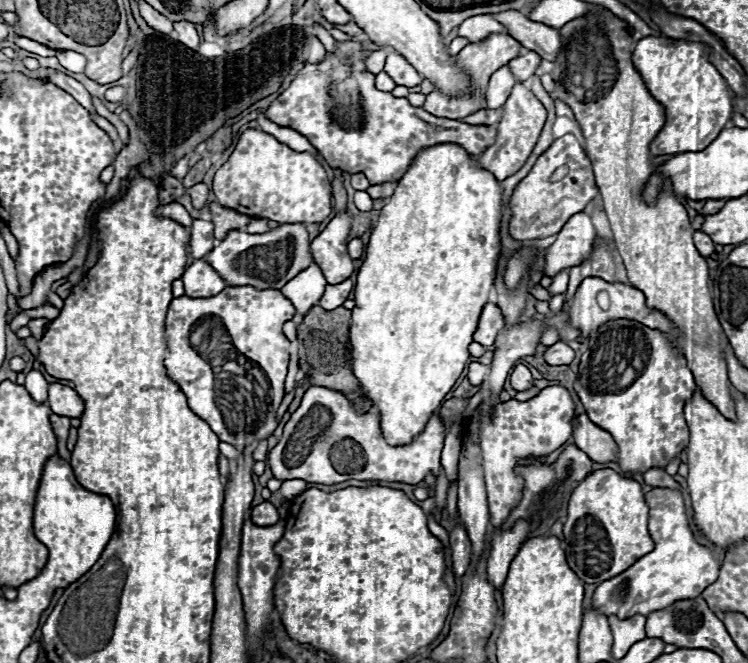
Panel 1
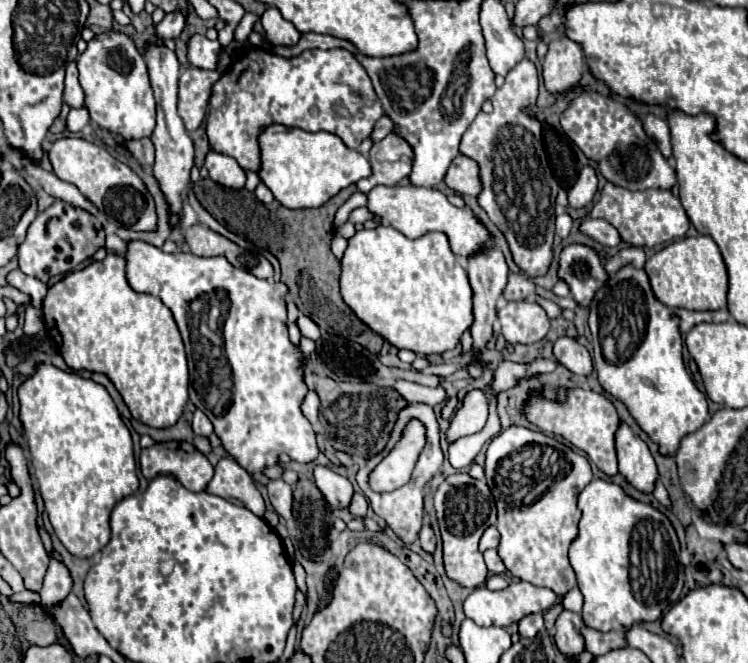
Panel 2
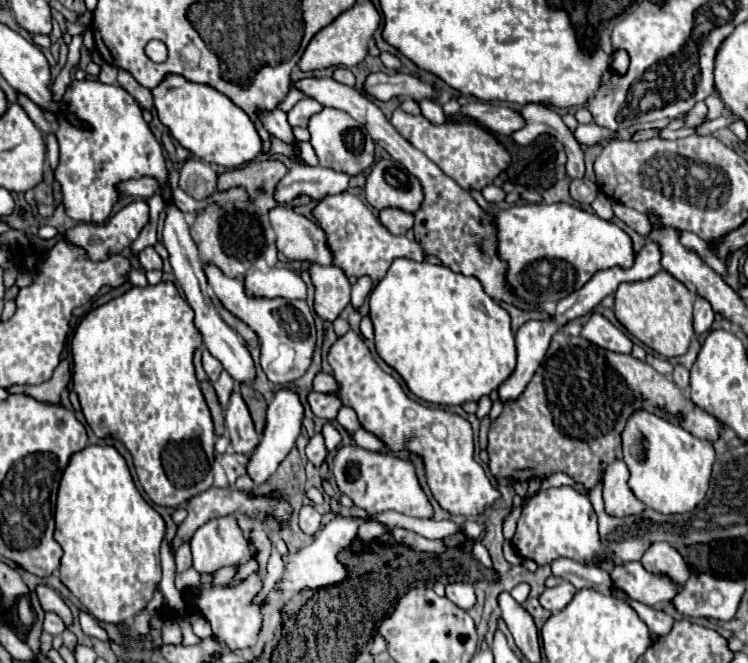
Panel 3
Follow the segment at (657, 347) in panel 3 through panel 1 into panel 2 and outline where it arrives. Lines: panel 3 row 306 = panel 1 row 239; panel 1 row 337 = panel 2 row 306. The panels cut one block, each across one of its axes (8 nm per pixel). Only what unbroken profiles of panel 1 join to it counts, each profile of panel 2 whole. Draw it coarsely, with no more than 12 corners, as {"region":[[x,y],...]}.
{"region":[[710,236],[646,260],[670,308],[726,308],[728,274]]}

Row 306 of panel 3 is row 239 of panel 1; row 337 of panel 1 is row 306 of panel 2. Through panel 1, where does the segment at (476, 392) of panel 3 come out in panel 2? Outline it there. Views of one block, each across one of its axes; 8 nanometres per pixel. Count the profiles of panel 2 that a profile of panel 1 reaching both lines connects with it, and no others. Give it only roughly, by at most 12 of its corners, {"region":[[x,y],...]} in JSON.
{"region":[[360,230],[344,302],[420,356],[458,346],[472,288],[446,234]]}

